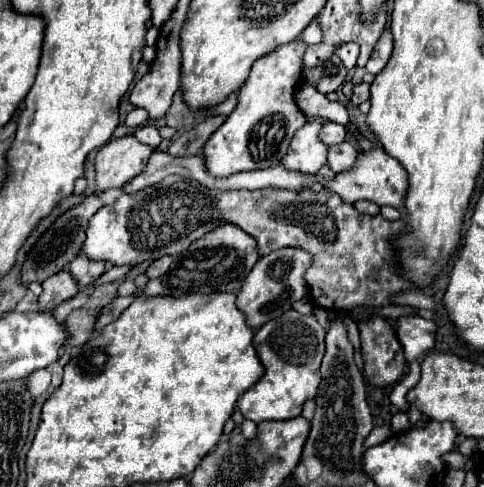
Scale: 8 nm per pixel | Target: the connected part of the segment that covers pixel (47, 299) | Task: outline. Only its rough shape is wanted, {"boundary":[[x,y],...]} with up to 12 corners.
{"boundary":[[69,271],[43,281],[39,309],[51,311],[79,291]]}

